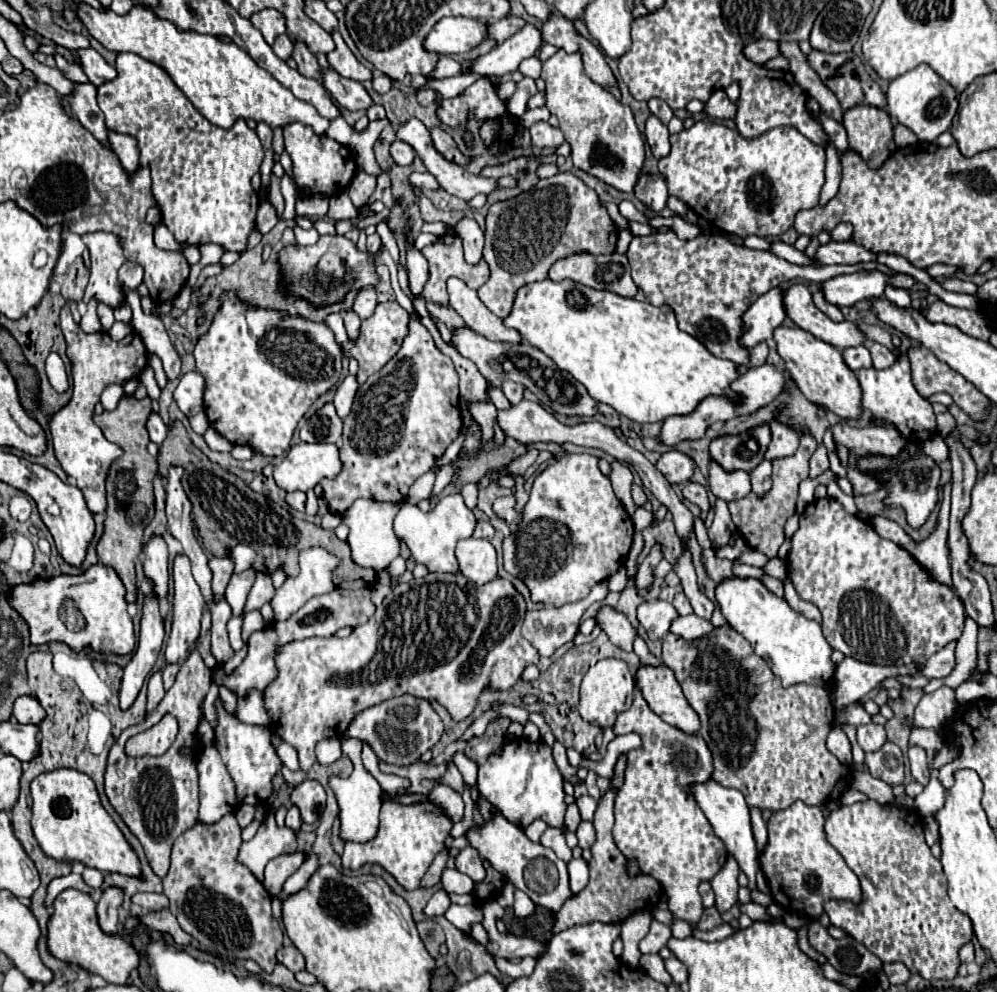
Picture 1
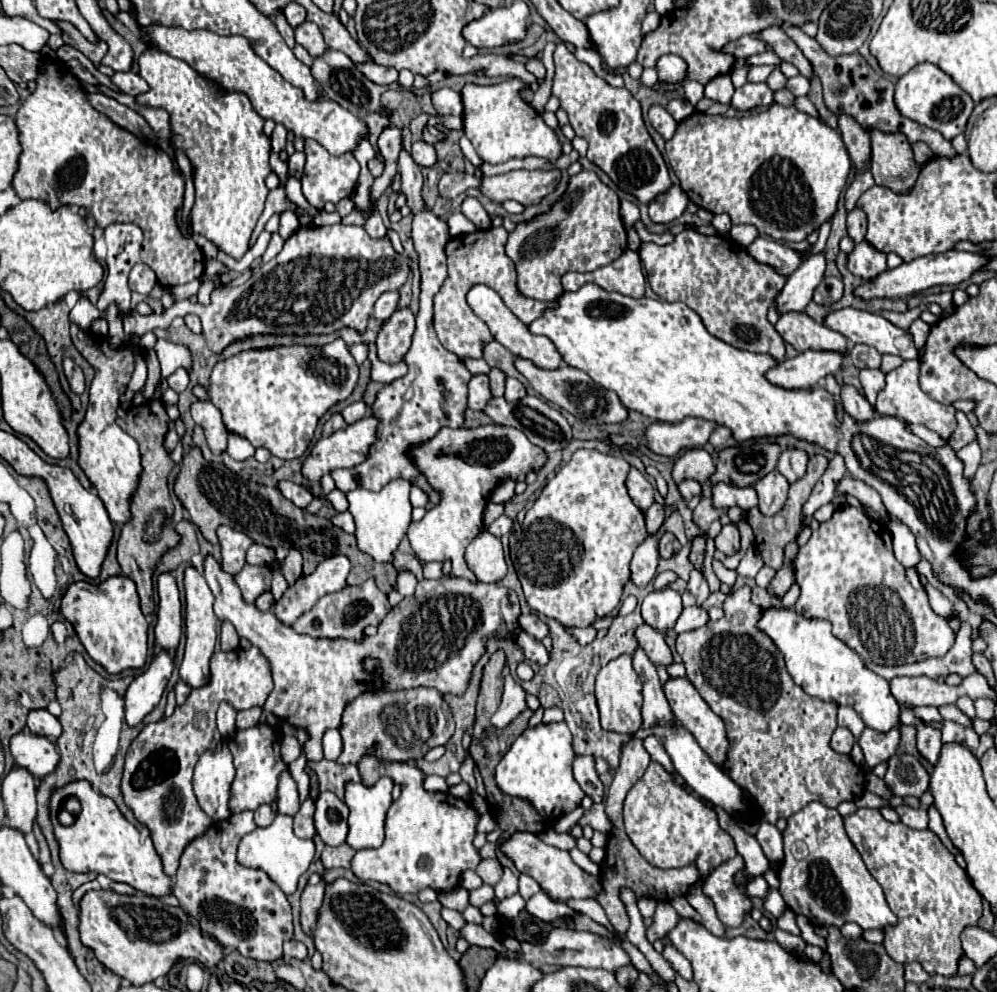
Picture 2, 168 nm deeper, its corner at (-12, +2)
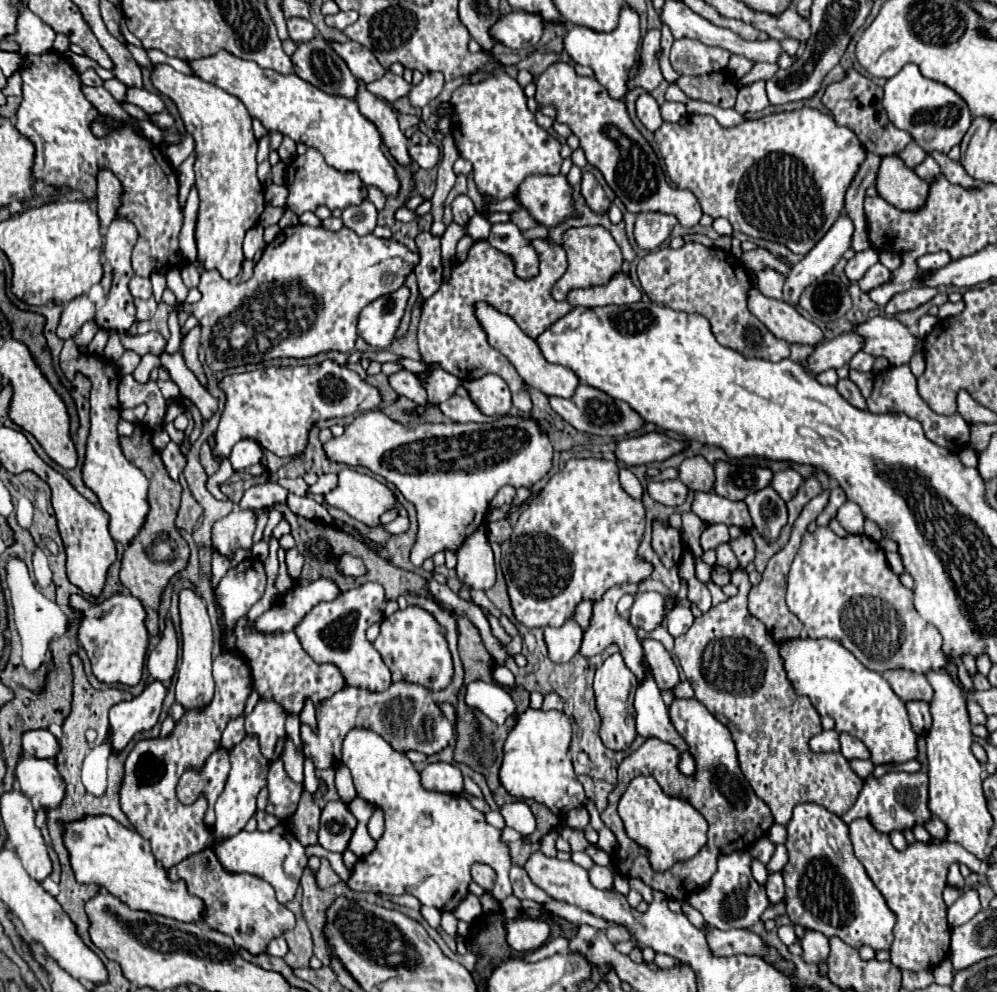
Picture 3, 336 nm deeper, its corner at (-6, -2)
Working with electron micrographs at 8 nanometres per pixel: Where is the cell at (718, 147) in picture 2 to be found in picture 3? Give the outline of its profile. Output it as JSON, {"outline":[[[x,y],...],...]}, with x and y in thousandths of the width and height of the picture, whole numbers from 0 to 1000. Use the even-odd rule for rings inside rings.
{"outline":[[[800,109],[800,111],[794,111],[794,113],[778,113],[778,115],[770,115],[770,117],[764,117],[760,121],[746,121],[744,125],[738,125],[734,129],[724,129],[716,119],[712,117],[700,117],[700,115],[688,115],[686,119],[682,119],[678,125],[672,125],[672,123],[666,123],[662,131],[656,133],[656,141],[660,145],[660,151],[668,163],[668,171],[670,171],[670,177],[672,181],[680,188],[680,190],[686,190],[686,192],[694,192],[694,196],[700,200],[702,208],[704,208],[704,214],[714,218],[714,220],[730,220],[732,226],[736,228],[736,234],[744,234],[752,240],[762,240],[762,242],[774,242],[774,244],[780,244],[780,246],[786,246],[790,248],[796,256],[810,256],[818,246],[820,242],[826,238],[826,234],[832,232],[832,228],[841,222],[845,210],[847,210],[847,194],[851,192],[851,185],[855,183],[855,177],[859,175],[859,169],[865,165],[867,157],[869,157],[869,151],[867,147],[863,145],[863,141],[859,139],[859,135],[851,129],[845,129],[845,127],[839,127],[839,123],[835,121],[832,115],[826,115],[822,111],[816,111],[816,109]]]}

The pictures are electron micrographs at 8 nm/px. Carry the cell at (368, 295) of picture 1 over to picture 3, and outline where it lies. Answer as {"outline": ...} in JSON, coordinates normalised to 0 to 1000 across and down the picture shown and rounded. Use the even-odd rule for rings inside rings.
{"outline":[[[407,288],[399,290],[391,298],[383,298],[369,306],[359,321],[359,337],[377,351],[387,351],[399,333],[401,321],[407,310],[411,292]]]}

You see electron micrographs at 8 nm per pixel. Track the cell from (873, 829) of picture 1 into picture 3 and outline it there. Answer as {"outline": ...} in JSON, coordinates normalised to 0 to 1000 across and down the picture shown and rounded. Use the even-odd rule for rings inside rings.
{"outline":[[[861,825],[857,827],[853,833],[853,849],[857,853],[857,861],[859,865],[867,871],[873,887],[877,889],[877,893],[883,897],[883,901],[887,903],[891,915],[899,921],[899,933],[897,933],[897,950],[893,954],[893,970],[897,974],[901,974],[903,978],[935,978],[937,974],[941,974],[953,960],[953,933],[949,927],[949,919],[951,913],[945,905],[945,899],[951,891],[951,875],[955,869],[971,869],[973,867],[973,877],[975,879],[983,879],[983,867],[979,867],[975,861],[967,859],[967,855],[963,855],[961,851],[955,849],[945,849],[945,851],[935,851],[935,849],[915,849],[911,851],[907,857],[899,857],[893,849],[893,843],[879,837],[879,833],[875,831],[873,825]]]}

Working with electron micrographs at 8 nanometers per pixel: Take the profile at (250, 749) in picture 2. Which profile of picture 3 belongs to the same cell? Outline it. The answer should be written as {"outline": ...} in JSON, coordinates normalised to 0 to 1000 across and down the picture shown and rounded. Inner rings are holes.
{"outline":[[[247,742],[241,750],[237,750],[231,756],[231,770],[233,770],[233,774],[231,774],[225,798],[217,806],[217,831],[215,831],[217,847],[227,847],[227,845],[235,843],[255,823],[257,802],[267,792],[267,780],[269,780],[271,768],[263,762],[257,742]]]}

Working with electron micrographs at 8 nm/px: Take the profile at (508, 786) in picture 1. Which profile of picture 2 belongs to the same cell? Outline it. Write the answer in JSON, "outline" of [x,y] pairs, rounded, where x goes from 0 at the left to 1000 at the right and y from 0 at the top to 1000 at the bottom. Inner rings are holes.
{"outline":[[[554,728],[554,730],[540,730],[536,734],[528,734],[512,752],[512,756],[504,762],[497,774],[497,788],[506,800],[526,804],[534,808],[534,813],[558,827],[574,819],[582,813],[586,798],[582,790],[576,786],[574,768],[578,758],[574,754],[574,740],[568,728]]]}

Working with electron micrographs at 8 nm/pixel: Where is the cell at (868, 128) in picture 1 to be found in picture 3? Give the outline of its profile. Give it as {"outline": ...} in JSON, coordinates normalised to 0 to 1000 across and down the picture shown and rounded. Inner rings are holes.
{"outline":[[[897,155],[897,157],[885,157],[883,171],[879,177],[879,192],[891,206],[903,212],[919,212],[923,210],[923,206],[927,206],[927,198],[931,196],[931,183],[919,177],[919,173],[911,169],[903,157]]]}

